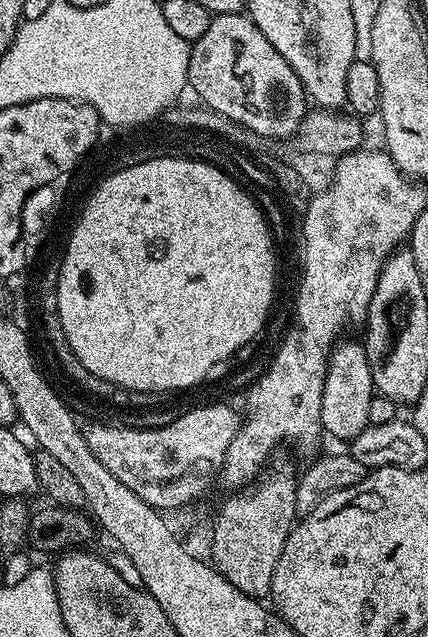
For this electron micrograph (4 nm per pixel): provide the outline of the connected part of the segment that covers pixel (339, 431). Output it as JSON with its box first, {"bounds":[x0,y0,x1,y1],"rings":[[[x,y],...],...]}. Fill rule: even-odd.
{"bounds":[321,340,376,440],"rings":[[[355,340],[336,343],[327,357],[327,377],[321,394],[322,431],[335,440],[355,440],[369,424],[369,402],[376,394],[366,347]]]}

